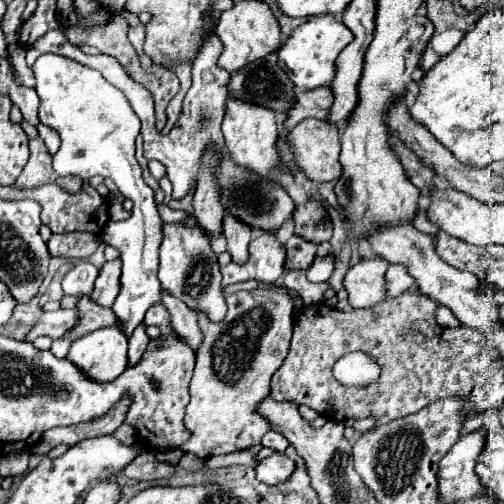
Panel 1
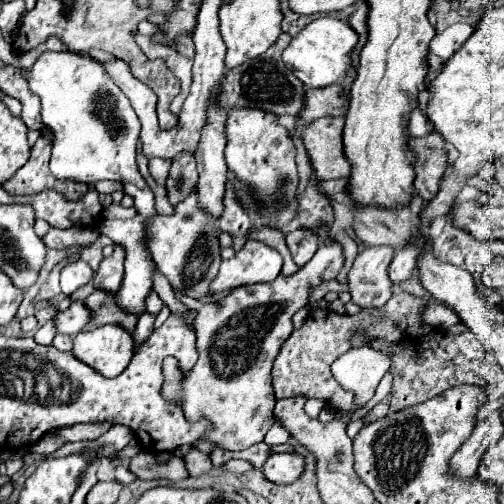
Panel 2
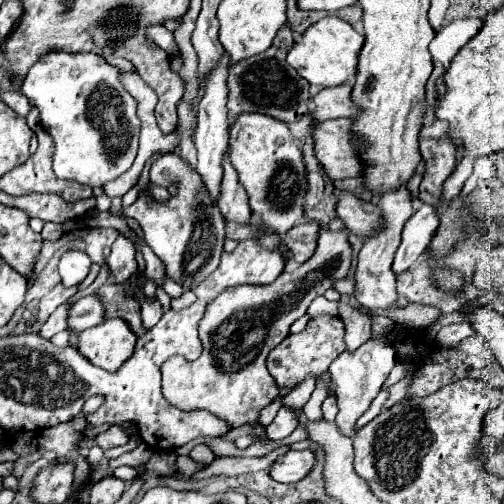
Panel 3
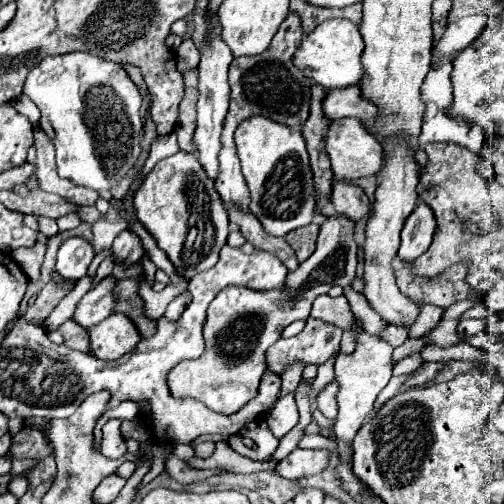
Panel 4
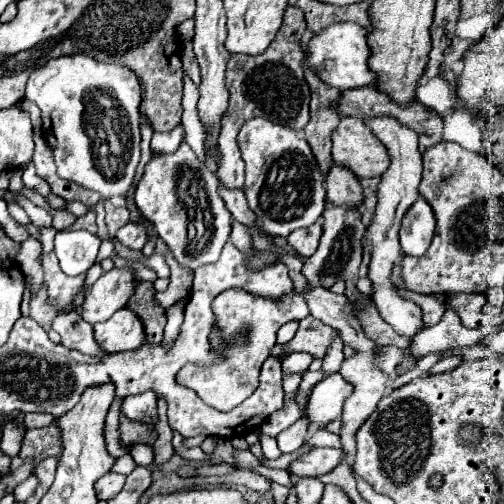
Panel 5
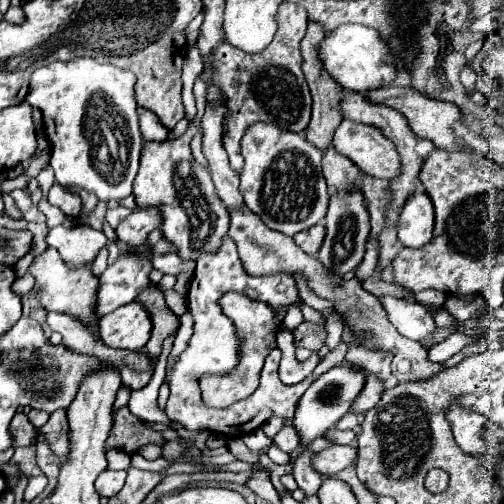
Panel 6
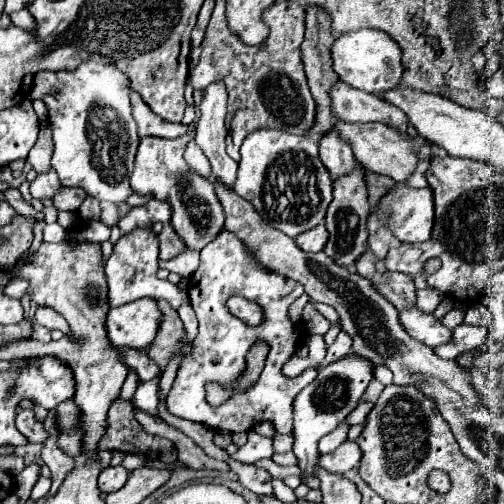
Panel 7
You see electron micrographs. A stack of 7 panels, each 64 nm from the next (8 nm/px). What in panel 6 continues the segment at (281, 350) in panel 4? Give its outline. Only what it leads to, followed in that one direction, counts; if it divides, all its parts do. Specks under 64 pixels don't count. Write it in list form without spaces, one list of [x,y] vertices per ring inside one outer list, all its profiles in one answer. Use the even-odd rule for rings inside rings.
[[[302,322],[294,330],[294,342],[296,342],[296,346],[308,348],[308,350],[318,350],[318,348],[322,348],[324,340],[326,340],[326,328],[324,326]]]

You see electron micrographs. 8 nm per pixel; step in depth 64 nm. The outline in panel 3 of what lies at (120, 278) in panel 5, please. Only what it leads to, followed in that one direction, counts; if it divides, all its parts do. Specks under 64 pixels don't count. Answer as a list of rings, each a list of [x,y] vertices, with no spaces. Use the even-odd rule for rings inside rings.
[[[96,294],[84,296],[70,308],[68,326],[76,332],[82,332],[86,328],[92,328],[104,320],[104,304],[100,304],[100,298]]]

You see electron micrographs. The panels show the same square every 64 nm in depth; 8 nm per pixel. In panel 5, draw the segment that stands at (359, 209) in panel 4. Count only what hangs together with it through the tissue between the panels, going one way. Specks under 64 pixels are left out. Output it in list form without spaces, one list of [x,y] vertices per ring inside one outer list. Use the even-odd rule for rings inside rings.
[[[332,162],[328,176],[326,176],[326,192],[328,200],[334,204],[344,206],[360,206],[362,204],[362,186],[356,174],[350,168],[344,168]]]

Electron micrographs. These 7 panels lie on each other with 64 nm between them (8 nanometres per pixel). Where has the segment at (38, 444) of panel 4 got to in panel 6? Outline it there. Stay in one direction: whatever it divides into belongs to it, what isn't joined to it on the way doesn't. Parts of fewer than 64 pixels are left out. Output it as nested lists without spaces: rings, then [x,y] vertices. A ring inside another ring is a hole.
[[[56,410],[50,414],[50,420],[40,428],[42,434],[48,436],[50,448],[56,456],[66,460],[68,456],[68,412]]]

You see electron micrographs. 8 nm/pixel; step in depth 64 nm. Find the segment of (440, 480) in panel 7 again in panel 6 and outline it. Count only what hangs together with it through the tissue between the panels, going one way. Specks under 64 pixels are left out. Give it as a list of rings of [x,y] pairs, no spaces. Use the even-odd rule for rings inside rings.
[[[432,469],[425,478],[425,487],[429,491],[444,491],[448,487],[449,476],[442,469]]]

